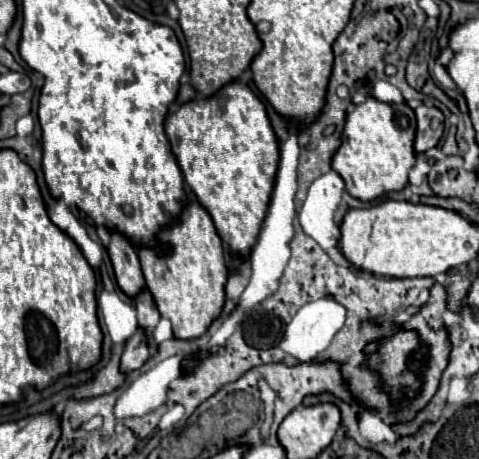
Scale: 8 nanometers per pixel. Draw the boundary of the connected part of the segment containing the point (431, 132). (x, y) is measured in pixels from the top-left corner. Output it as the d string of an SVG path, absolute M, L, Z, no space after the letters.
M419 105L415 109L417 115L417 137L415 137L415 151L423 153L431 147L435 147L443 135L443 113L437 107Z

